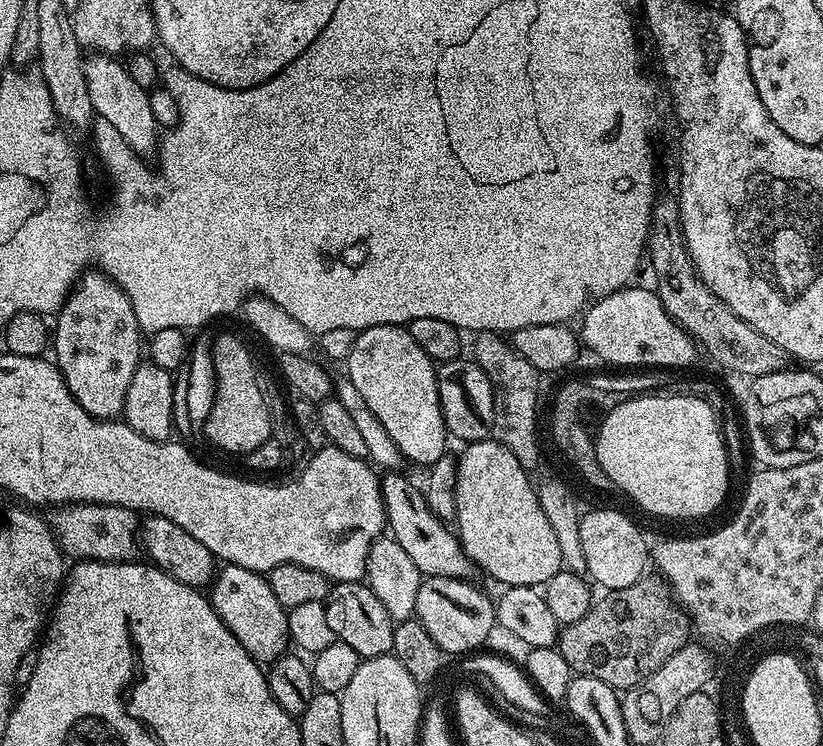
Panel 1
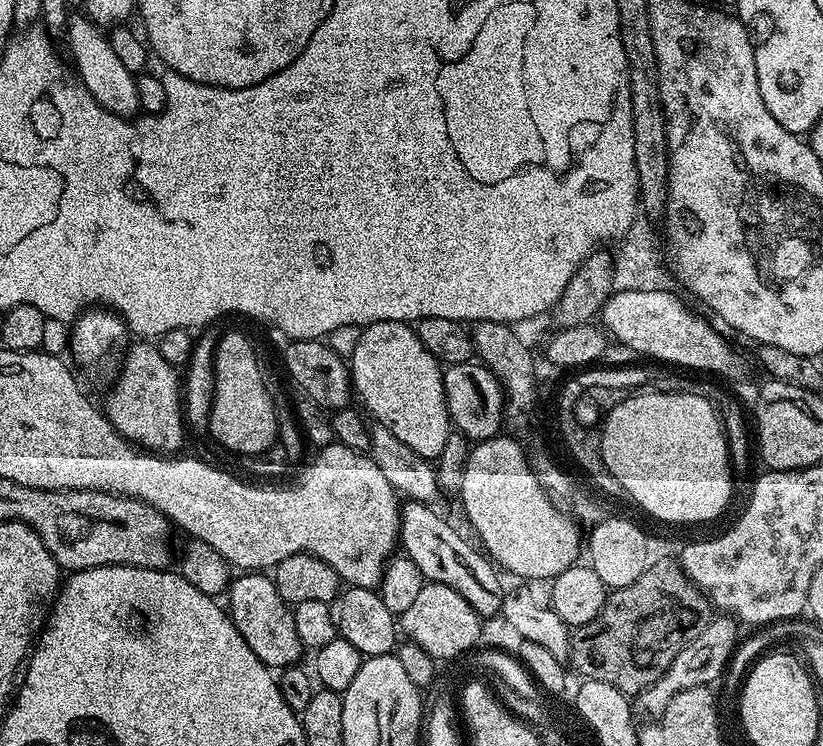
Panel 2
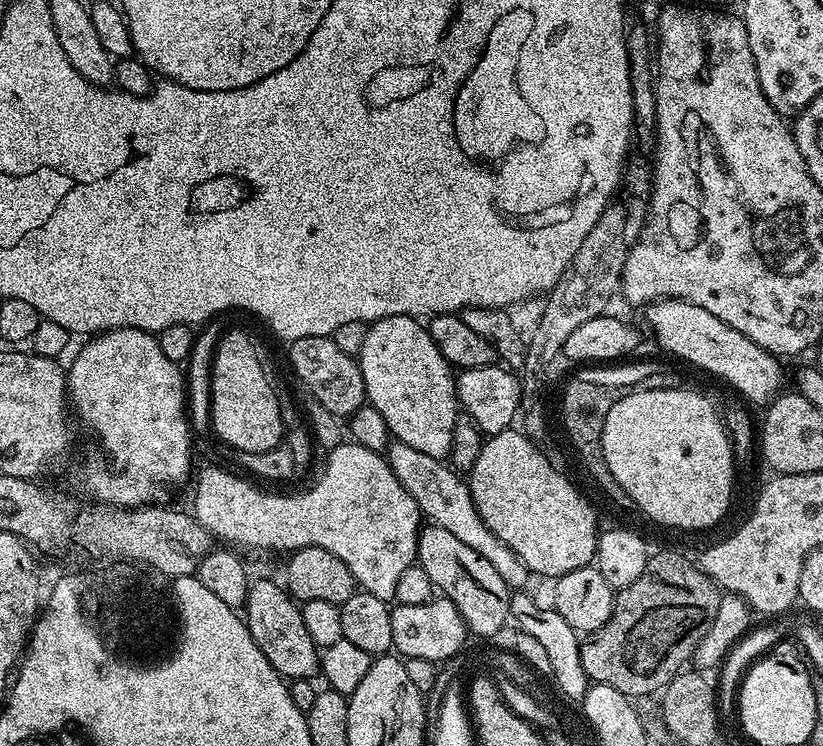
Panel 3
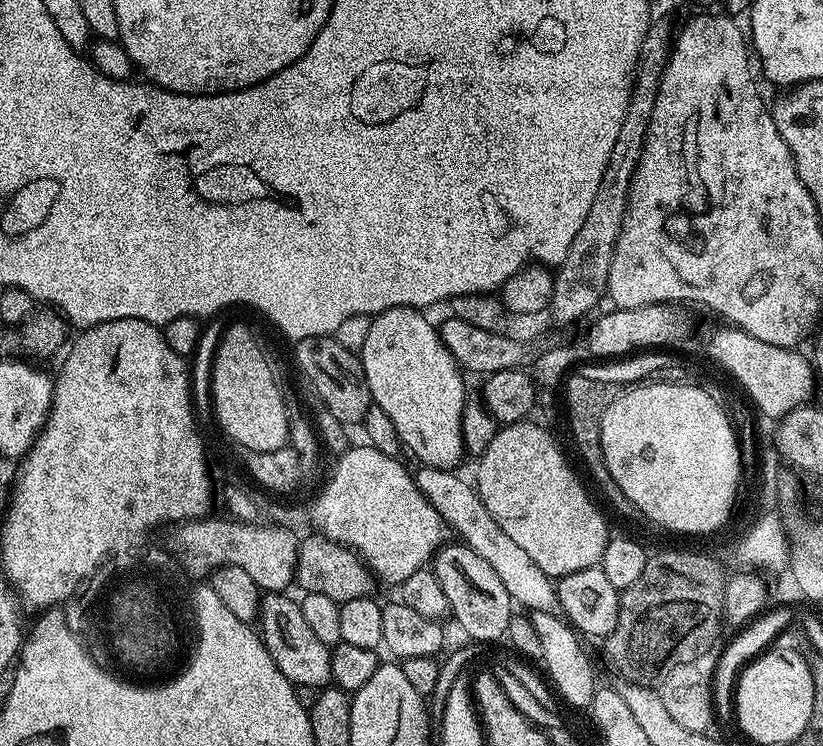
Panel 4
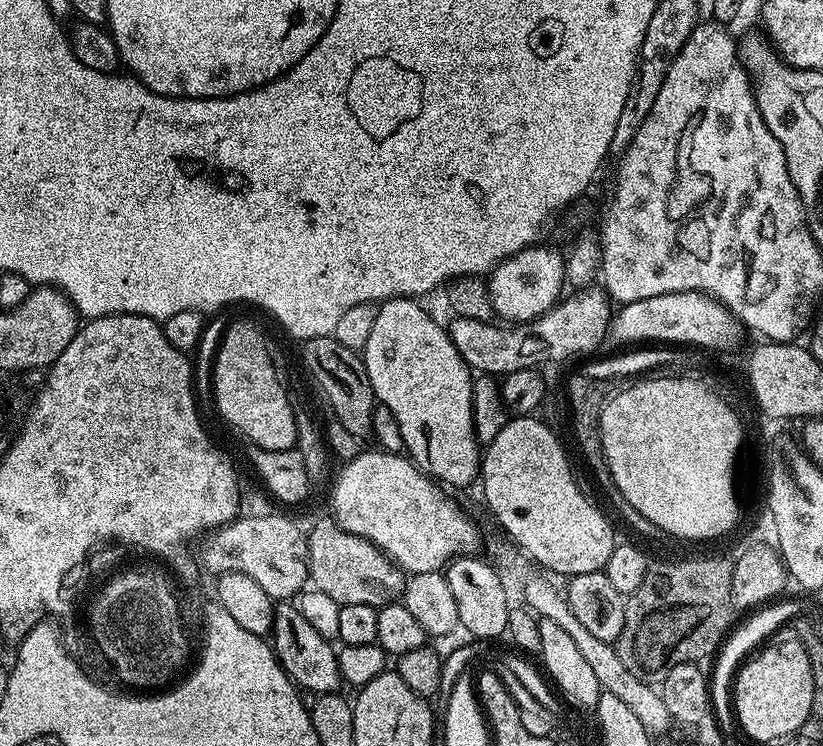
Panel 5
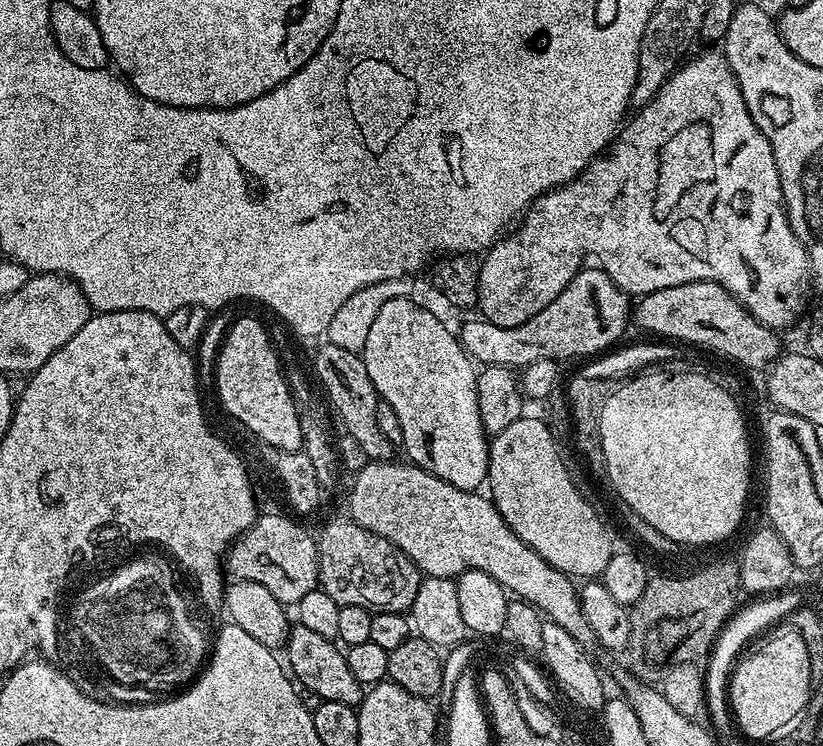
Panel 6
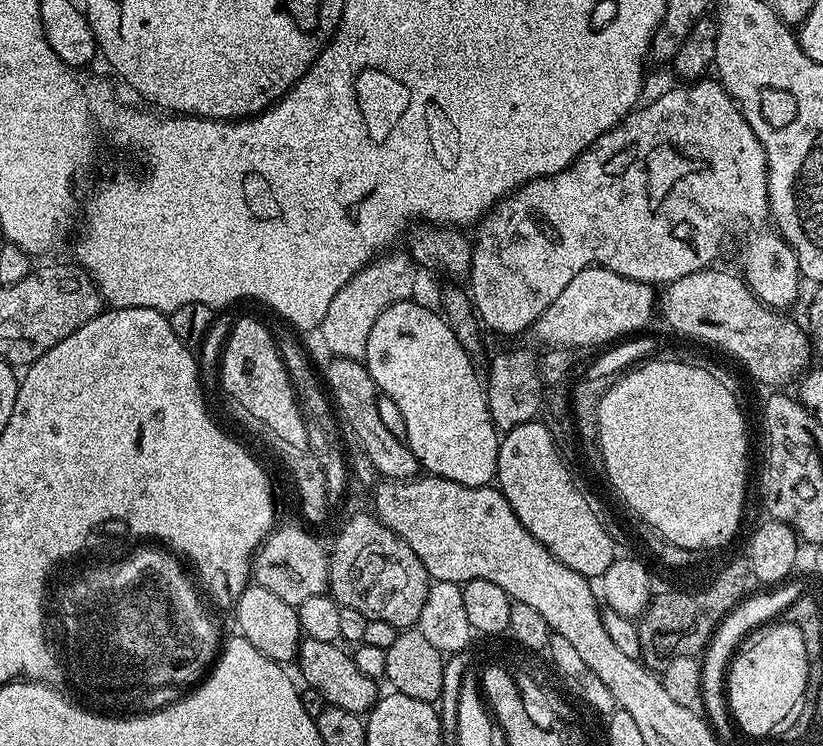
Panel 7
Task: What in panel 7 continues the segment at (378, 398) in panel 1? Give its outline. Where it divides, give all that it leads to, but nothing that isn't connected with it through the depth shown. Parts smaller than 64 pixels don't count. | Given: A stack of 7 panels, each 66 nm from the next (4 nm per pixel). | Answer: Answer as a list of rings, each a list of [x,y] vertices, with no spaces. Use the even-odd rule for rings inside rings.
[[[415,299],[399,300],[390,306],[386,306],[386,310],[382,310],[382,314],[378,314],[378,322],[374,322],[374,327],[370,329],[370,338],[366,341],[366,354],[363,363],[368,365],[368,372],[374,378],[377,389],[383,395],[394,398],[394,406],[398,406],[398,410],[402,410],[402,422],[406,422],[404,440],[410,451],[418,458],[420,467],[425,473],[441,476],[450,482],[458,482],[462,486],[470,486],[471,488],[482,488],[491,485],[496,478],[498,450],[500,449],[502,436],[491,418],[485,396],[485,385],[482,383],[480,376],[479,378],[476,377],[476,368],[472,365],[472,362],[474,362],[473,357],[463,348],[462,343],[459,342],[454,330],[448,325],[444,316],[439,311],[431,312],[430,309],[423,308],[422,305],[416,303]]]

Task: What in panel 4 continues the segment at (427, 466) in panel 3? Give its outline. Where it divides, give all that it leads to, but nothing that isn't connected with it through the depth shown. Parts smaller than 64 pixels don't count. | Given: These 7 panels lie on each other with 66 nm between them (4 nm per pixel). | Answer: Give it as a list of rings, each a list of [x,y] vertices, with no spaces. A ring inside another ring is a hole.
[[[421,467],[415,473],[416,484],[422,490],[422,494],[434,506],[434,510],[438,510],[438,514],[442,514],[445,524],[453,533],[457,532],[459,539],[467,548],[474,550],[474,554],[478,554],[478,558],[483,558],[486,562],[490,562],[494,574],[498,574],[498,578],[502,581],[502,586],[506,586],[506,594],[510,594],[513,605],[520,604],[529,613],[533,612],[554,612],[561,611],[560,599],[556,593],[556,585],[553,577],[548,576],[542,566],[538,566],[538,562],[534,562],[534,558],[530,558],[530,554],[526,554],[526,550],[522,550],[522,546],[518,546],[518,542],[513,542],[510,534],[506,534],[506,530],[502,530],[502,526],[498,526],[498,522],[494,522],[494,514],[490,514],[490,510],[486,510],[486,506],[482,502],[480,493],[476,491],[471,483],[468,484],[462,477],[456,476],[455,471],[446,468],[429,468]]]

